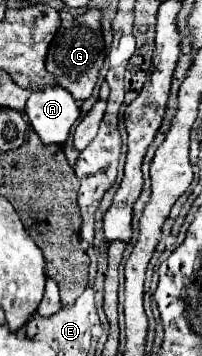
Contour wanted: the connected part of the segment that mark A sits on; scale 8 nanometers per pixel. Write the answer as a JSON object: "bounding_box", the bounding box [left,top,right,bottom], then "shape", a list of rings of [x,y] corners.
{"bounding_box":[25,85,79,145],"shape":[[[59,85],[35,89],[27,99],[25,113],[33,131],[45,145],[63,145],[79,117],[79,105]]]}

